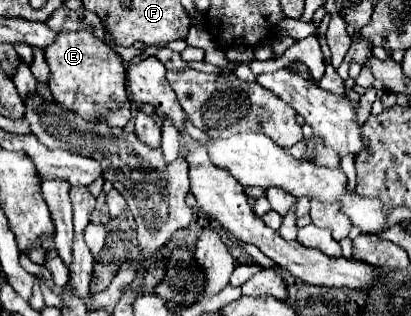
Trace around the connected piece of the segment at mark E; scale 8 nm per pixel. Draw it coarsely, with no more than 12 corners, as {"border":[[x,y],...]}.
{"border":[[89,29],[45,49],[49,89],[85,121],[125,127],[123,59]]}

